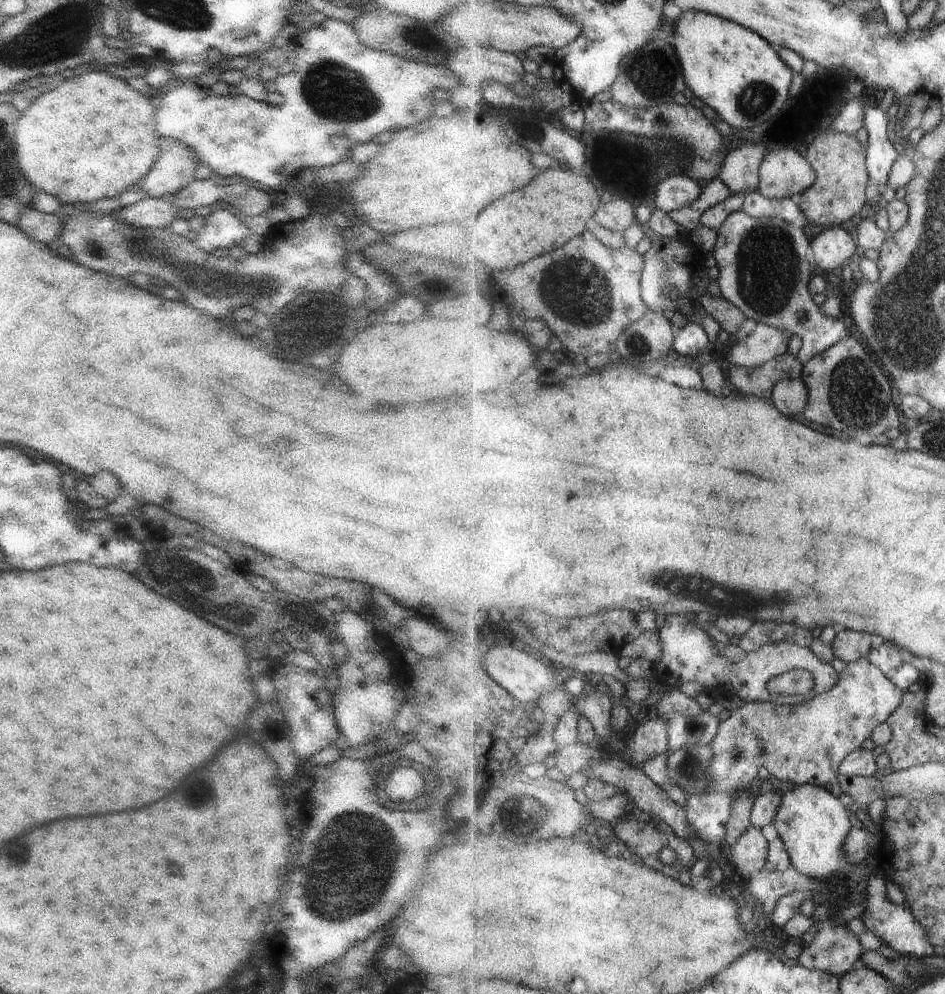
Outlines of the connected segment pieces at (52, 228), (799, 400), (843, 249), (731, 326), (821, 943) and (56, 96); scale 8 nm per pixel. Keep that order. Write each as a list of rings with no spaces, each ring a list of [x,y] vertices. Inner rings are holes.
[[[25,207],[17,217],[16,227],[29,238],[37,240],[49,247],[49,250],[59,250],[59,233],[63,226],[63,220],[59,215],[44,213],[31,207]]]
[[[802,377],[780,380],[771,393],[771,402],[789,416],[801,414],[807,408],[808,386]]]
[[[839,226],[823,228],[812,240],[811,259],[817,270],[837,274],[855,250],[860,250],[859,246],[855,246],[847,230]]]
[[[706,291],[699,297],[699,302],[729,335],[735,334],[746,318],[745,313],[722,294],[714,295]]]
[[[817,922],[812,930],[814,939],[804,948],[798,962],[808,969],[819,969],[834,975],[848,974],[865,952],[857,935],[847,930],[847,924]]]
[[[95,70],[93,72],[85,72],[85,74],[76,75],[71,79],[65,79],[62,84],[53,88],[53,90],[45,91],[37,96],[37,98],[31,102],[29,108],[20,114],[13,137],[13,146],[19,170],[21,170],[21,174],[23,174],[25,180],[32,186],[33,190],[53,195],[53,198],[56,198],[61,205],[72,204],[78,208],[84,208],[87,207],[88,204],[93,204],[95,200],[101,200],[101,198],[116,199],[122,192],[125,192],[129,186],[139,183],[158,157],[158,140],[160,136],[156,131],[155,113],[156,108],[151,105],[148,98],[145,98],[145,95],[137,92],[125,81],[117,77],[112,77],[103,71]]]

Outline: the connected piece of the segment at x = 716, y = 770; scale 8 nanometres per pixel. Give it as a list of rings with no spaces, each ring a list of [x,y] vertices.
[[[869,659],[849,661],[840,672],[840,679],[831,690],[814,696],[798,705],[780,705],[771,701],[753,701],[733,712],[719,727],[717,736],[710,744],[714,752],[710,762],[713,782],[704,793],[689,795],[685,810],[693,834],[707,843],[715,852],[725,847],[728,820],[732,816],[732,804],[737,791],[757,784],[761,767],[783,782],[792,784],[816,784],[839,796],[841,763],[854,751],[868,745],[872,732],[888,720],[904,698],[902,691],[892,679],[877,668]]]

